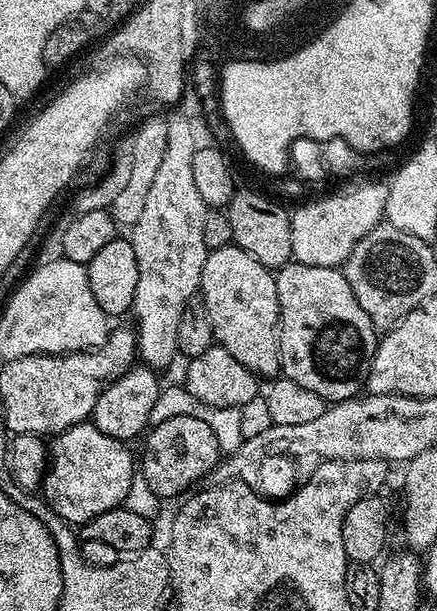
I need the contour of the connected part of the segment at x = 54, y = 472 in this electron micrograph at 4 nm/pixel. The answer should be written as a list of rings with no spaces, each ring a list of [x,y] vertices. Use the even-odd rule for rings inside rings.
[[[92,422],[76,424],[60,433],[52,441],[47,471],[43,476],[44,503],[70,526],[86,524],[99,514],[107,514],[107,510],[122,507],[127,498],[127,490],[131,490],[131,482],[135,475],[135,452],[129,448],[132,447],[126,441],[116,440],[103,434],[103,430],[99,430]]]

